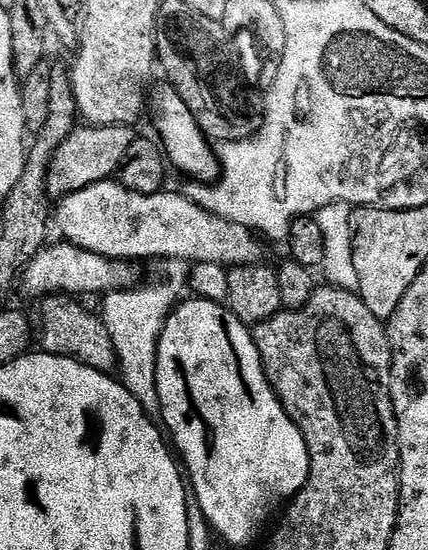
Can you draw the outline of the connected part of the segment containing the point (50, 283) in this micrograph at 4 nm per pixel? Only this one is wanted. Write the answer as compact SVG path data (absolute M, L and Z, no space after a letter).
M66 243L48 244L31 258L21 273L23 289L31 297L44 295L70 295L82 298L82 293L106 295L126 291L136 284L134 264L126 261L108 261L106 257L86 253Z

